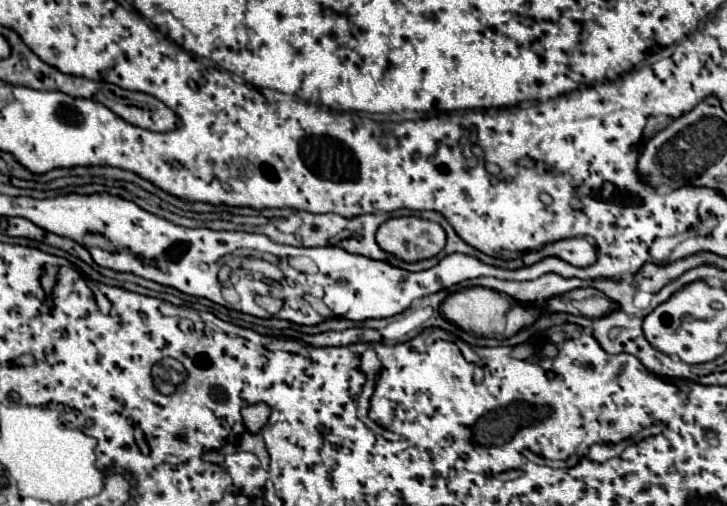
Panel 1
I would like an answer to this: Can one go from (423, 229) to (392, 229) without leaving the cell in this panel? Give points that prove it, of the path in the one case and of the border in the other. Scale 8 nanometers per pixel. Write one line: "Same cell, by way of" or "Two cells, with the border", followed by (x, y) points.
Same cell, by way of (408, 234)

